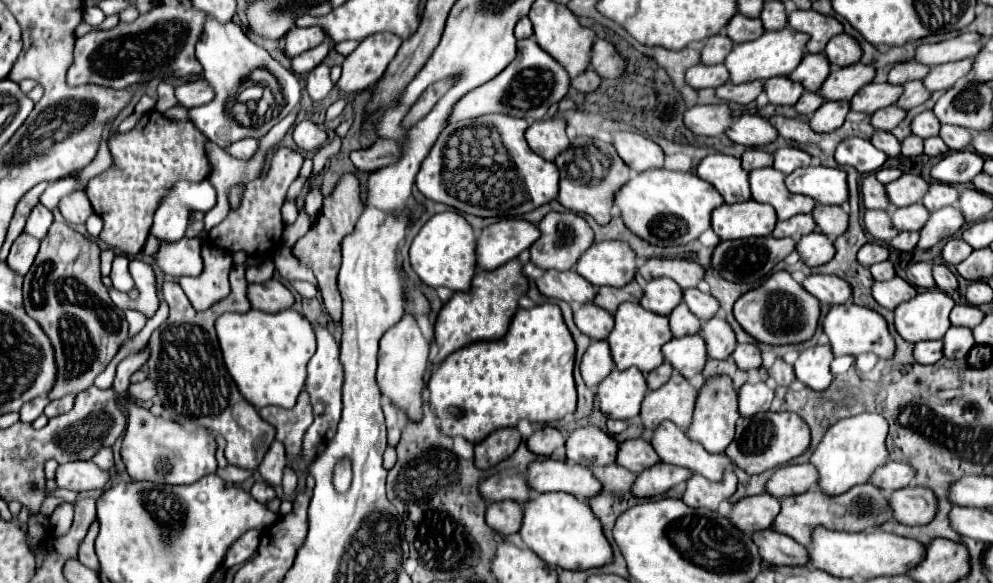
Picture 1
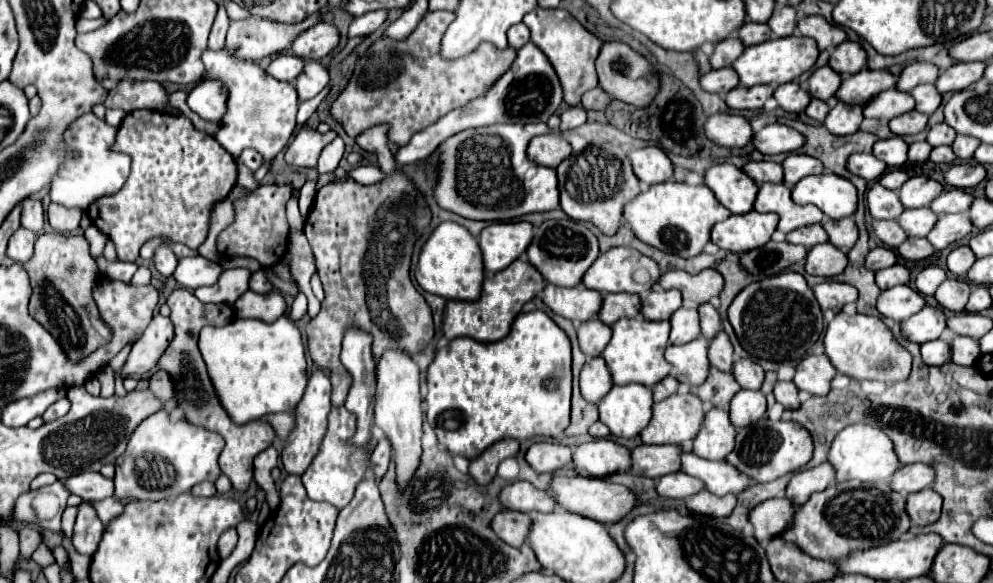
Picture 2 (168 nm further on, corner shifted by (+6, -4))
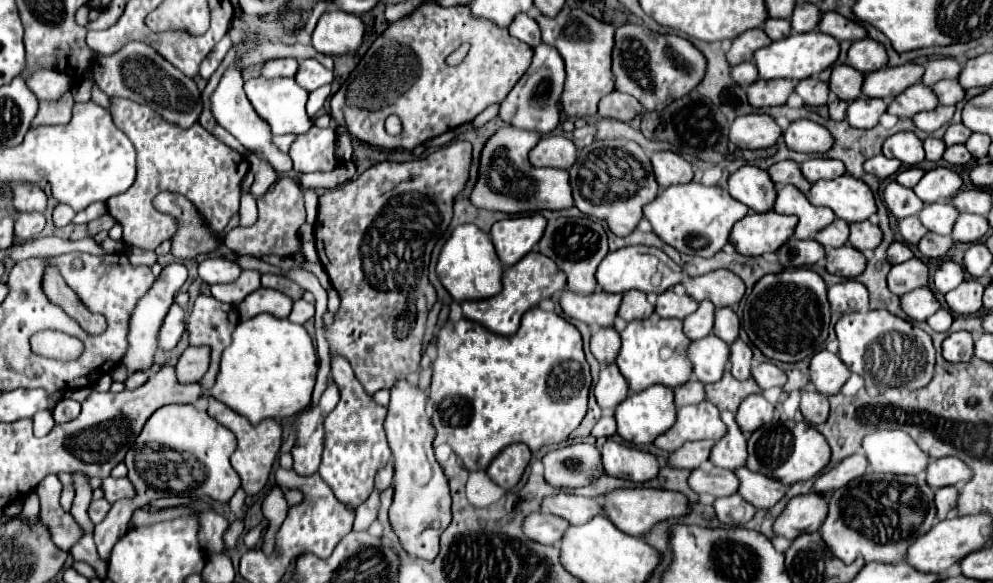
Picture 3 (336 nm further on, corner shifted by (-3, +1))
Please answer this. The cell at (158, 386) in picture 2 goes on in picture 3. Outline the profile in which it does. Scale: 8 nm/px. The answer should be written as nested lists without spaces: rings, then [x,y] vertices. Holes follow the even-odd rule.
[[[187,347],[175,365],[177,379],[181,383],[197,383],[209,367],[209,351],[205,347]]]

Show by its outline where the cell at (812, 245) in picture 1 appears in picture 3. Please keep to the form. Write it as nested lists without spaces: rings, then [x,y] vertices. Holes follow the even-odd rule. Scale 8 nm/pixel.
[[[851,245],[827,251],[827,271],[839,277],[857,277],[865,269],[865,257]]]

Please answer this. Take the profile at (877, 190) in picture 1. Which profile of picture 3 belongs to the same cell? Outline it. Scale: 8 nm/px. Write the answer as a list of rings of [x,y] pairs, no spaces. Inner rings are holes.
[[[891,181],[885,191],[883,191],[883,199],[887,203],[887,209],[893,217],[903,219],[909,215],[917,215],[923,207],[923,201],[913,193],[913,189],[907,189],[895,181]]]

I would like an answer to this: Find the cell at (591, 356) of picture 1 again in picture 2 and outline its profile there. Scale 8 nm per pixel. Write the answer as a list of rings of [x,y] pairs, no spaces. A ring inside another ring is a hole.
[[[602,356],[588,358],[580,374],[580,390],[584,400],[598,404],[610,392],[610,388],[612,388],[612,378],[604,358]]]

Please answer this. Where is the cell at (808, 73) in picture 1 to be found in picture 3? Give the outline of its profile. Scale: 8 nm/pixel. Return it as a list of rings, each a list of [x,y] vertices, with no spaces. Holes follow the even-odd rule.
[[[837,65],[833,67],[829,77],[829,91],[833,91],[843,101],[853,101],[861,97],[861,83],[863,73],[849,65]]]

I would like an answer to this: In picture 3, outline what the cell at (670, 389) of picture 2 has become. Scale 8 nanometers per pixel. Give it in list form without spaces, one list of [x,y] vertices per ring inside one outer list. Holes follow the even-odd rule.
[[[691,379],[679,387],[673,387],[673,393],[675,393],[677,407],[683,407],[685,403],[699,403],[701,399],[705,399],[703,383],[697,383],[697,379]]]

